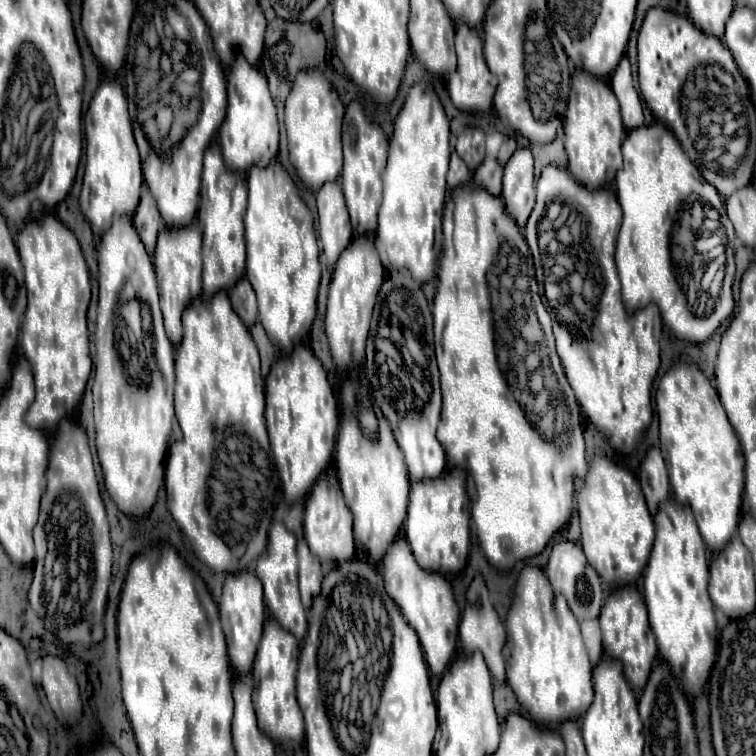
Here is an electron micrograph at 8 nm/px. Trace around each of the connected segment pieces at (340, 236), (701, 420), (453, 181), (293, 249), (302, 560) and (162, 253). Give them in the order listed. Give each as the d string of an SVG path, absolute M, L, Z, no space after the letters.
M338 182L324 184L316 192L318 204L318 234L322 242L322 254L332 268L340 252L352 242L352 226L344 204L344 194Z
M678 362L662 376L656 408L660 416L660 450L668 468L672 496L678 504L690 506L702 540L712 554L718 554L736 532L740 518L744 490L740 440L726 418L718 392L692 362Z
M452 152L452 156L450 156L450 172L448 172L448 190L452 192L454 188L468 184L470 180L472 180L472 176L468 176L468 168L456 156L456 152Z
M272 160L264 170L252 168L248 172L248 210L244 216L244 236L246 236L246 278L250 280L258 298L258 318L266 330L272 344L282 350L302 344L306 332L316 316L316 296L320 284L320 248L316 244L312 214L302 202L288 172Z
M298 538L298 574L300 574L300 594L304 608L312 608L312 598L320 594L322 590L322 564L312 552L308 550L308 544L304 538Z
M194 222L188 228L164 228L158 236L156 244L156 280L158 280L158 294L160 294L160 306L164 316L164 328L168 332L170 342L178 348L182 340L182 324L180 316L192 300L200 296L200 252L202 252L202 240L200 240L200 224Z

